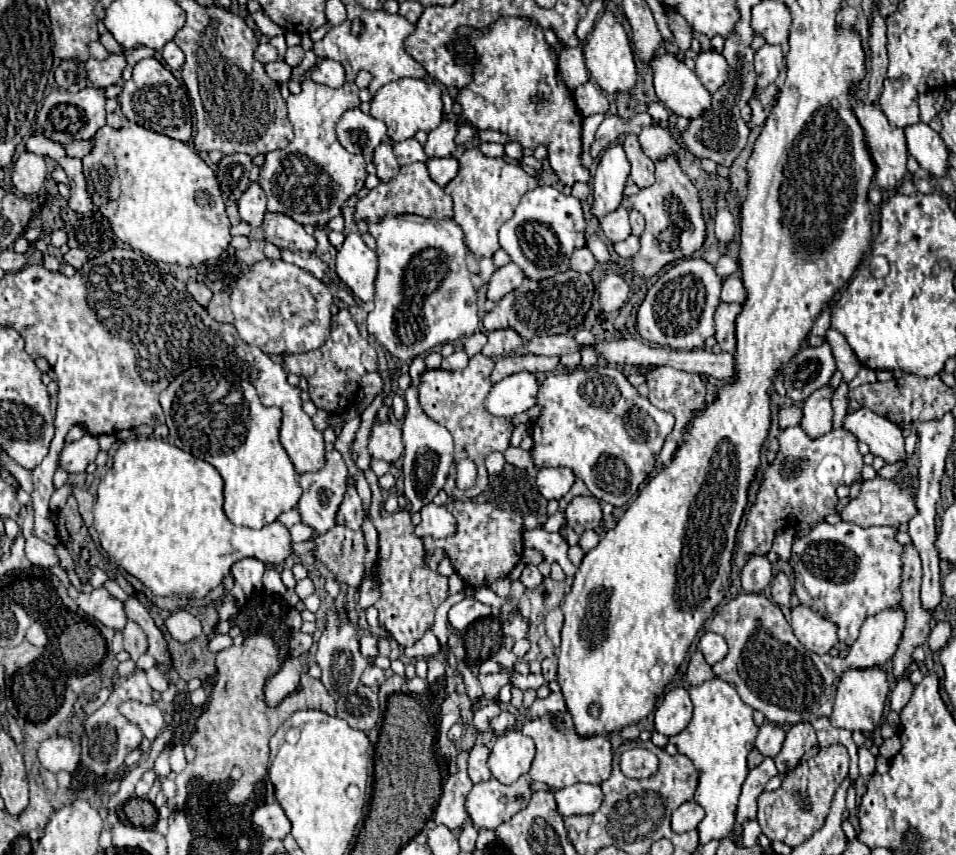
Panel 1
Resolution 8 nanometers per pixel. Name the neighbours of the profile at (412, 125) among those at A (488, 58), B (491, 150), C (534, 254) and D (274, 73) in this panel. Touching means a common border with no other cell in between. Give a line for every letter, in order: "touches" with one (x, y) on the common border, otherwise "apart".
A: touches (437, 125)
B: apart
C: apart
D: apart

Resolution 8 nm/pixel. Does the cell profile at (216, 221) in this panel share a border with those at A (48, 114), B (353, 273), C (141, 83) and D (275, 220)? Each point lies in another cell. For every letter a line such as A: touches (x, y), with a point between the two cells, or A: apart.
A: touches (98, 131)
B: apart
C: touches (158, 133)
D: apart

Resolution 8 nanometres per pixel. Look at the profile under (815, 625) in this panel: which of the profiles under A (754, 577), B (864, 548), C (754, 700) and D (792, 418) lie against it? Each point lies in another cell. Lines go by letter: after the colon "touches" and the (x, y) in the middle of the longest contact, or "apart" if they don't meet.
A: apart
B: touches (824, 617)
C: touches (804, 645)
D: apart

